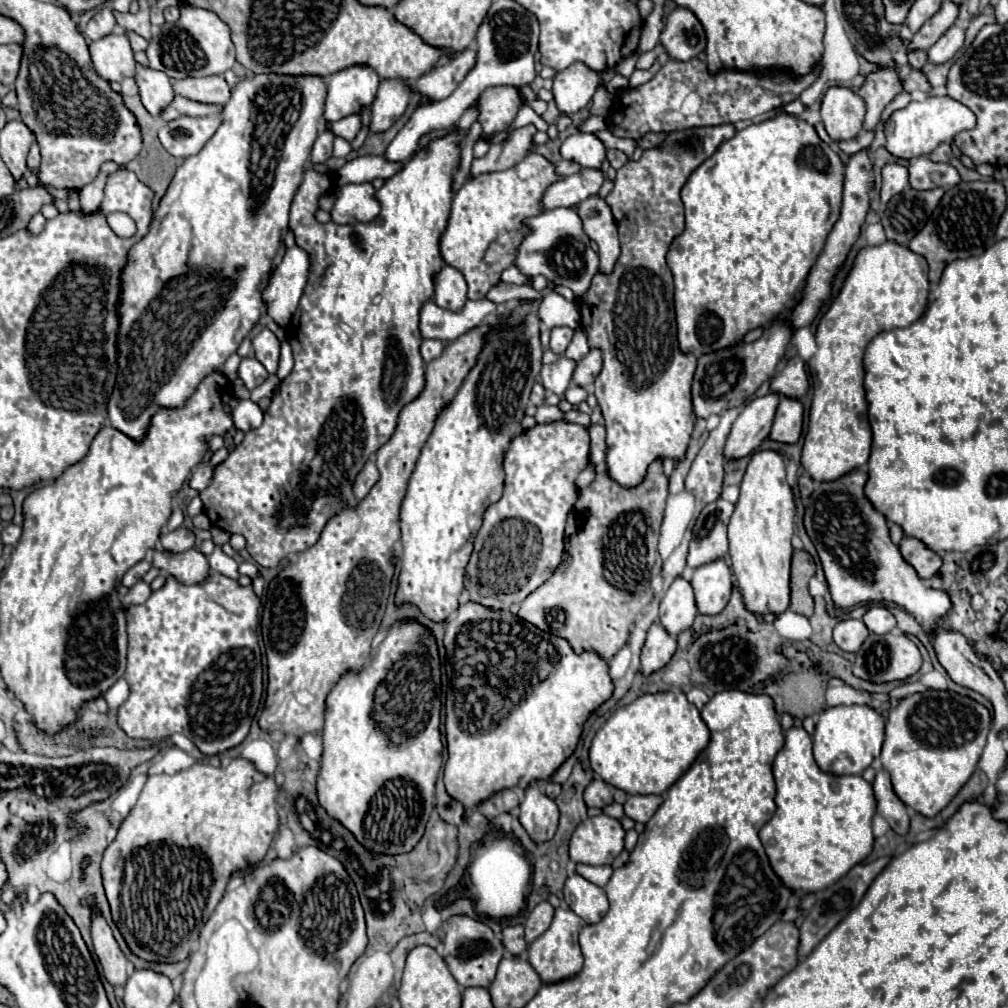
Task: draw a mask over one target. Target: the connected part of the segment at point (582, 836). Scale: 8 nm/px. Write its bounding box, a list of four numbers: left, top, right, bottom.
[570,814,624,866]

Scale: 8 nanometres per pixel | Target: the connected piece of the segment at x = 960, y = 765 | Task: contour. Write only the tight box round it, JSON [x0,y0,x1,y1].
[880,690,990,818]

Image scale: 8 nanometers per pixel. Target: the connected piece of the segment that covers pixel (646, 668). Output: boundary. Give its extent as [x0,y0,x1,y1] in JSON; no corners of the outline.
[642,622,676,674]

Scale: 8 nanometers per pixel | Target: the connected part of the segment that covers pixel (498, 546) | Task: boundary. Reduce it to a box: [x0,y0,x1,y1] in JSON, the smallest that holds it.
[464,420,588,610]

